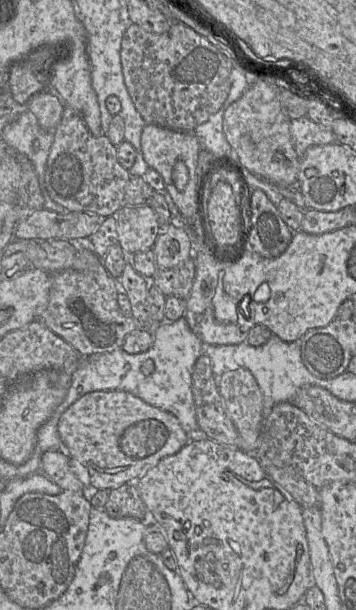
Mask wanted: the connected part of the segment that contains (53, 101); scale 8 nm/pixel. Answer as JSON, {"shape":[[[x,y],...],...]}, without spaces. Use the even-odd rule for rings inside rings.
{"shape":[[[48,89],[33,95],[27,103],[27,109],[35,115],[39,125],[54,132],[61,121],[64,108],[61,98]]]}

